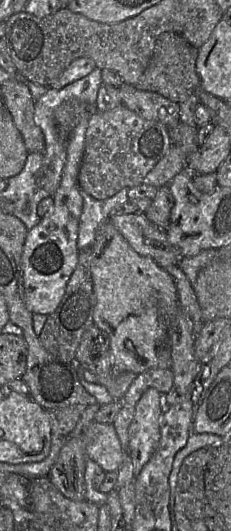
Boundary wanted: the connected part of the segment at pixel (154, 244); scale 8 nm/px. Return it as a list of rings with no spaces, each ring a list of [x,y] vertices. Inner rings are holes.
[[[144,214],[111,215],[109,221],[141,256],[151,258],[159,267],[178,265],[183,258],[172,246],[166,231],[150,222]]]

